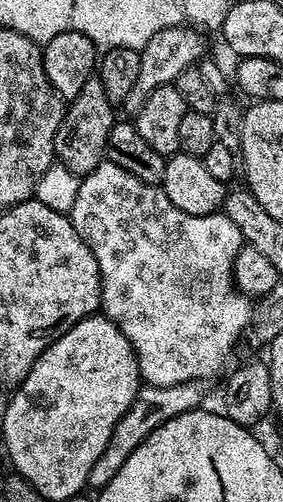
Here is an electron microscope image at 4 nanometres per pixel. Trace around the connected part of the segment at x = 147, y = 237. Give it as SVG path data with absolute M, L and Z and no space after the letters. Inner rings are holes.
M103 160L89 174L81 177L78 196L74 200L74 208L71 212L72 227L82 236L82 240L94 252L94 260L98 260L98 272L100 273L100 305L103 317L118 327L130 340L130 344L136 353L141 379L150 386L173 386L174 384L186 384L187 382L207 383L207 378L216 378L220 373L225 373L224 365L232 354L232 349L240 342L247 326L254 322L254 302L251 297L241 294L232 280L234 260L238 256L242 245L242 239L238 228L222 212L194 216L190 212L182 212L182 208L174 208L170 200L165 196L159 185L138 180L138 176L130 176L126 168L118 168L118 164Z

